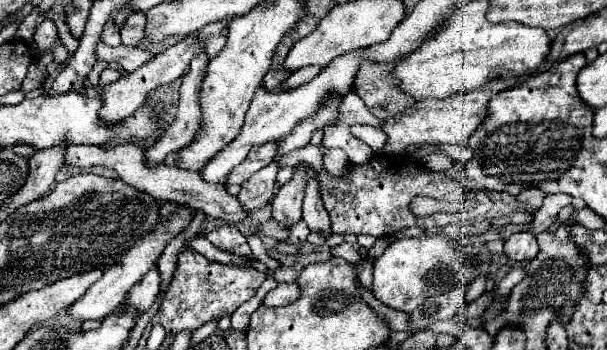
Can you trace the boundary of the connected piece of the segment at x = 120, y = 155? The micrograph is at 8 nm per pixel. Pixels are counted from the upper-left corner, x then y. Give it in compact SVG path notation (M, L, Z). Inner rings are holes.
M69 145L65 151L65 163L73 165L77 169L89 169L95 165L113 169L121 175L121 179L135 187L137 191L145 191L149 195L153 195L159 201L171 201L171 203L183 203L189 205L195 211L203 211L207 217L217 217L229 223L239 223L243 221L249 211L241 205L241 201L233 195L227 193L225 185L213 185L207 181L201 181L199 173L193 171L183 171L177 167L167 167L167 165L157 165L157 167L145 167L145 149L143 145L117 145L113 149L103 149L99 145Z

